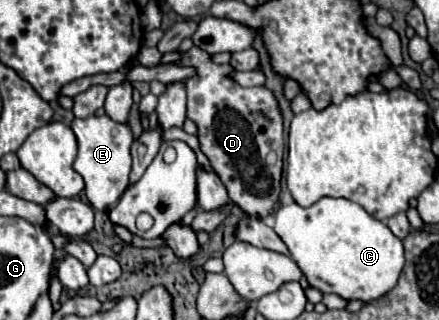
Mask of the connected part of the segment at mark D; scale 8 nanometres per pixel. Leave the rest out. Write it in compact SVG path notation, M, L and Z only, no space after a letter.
M193 47L183 53L183 65L193 65L197 75L193 79L185 79L187 83L187 117L193 119L199 127L199 143L201 151L207 155L213 171L219 175L225 185L229 199L239 205L247 215L265 219L273 215L279 207L281 193L281 173L283 173L283 119L277 109L277 101L273 93L265 87L239 87L229 79L233 71L231 65L215 65L209 59L209 53Z

